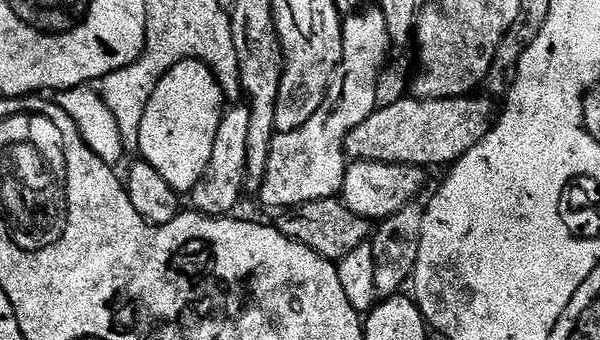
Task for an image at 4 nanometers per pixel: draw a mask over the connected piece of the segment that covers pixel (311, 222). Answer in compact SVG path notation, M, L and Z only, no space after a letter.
M324 197L322 201L310 201L284 209L274 218L275 228L280 229L289 239L309 247L336 263L348 257L357 246L364 244L372 236L373 225L370 220L353 211L335 197Z

